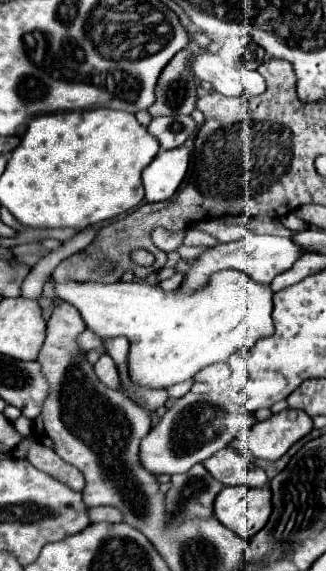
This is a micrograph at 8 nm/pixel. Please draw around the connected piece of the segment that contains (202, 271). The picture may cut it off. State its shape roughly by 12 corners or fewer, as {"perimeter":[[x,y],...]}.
{"perimeter":[[246,236],[204,250],[178,292],[218,270],[246,270],[260,284],[288,270],[306,248],[280,236]]}

